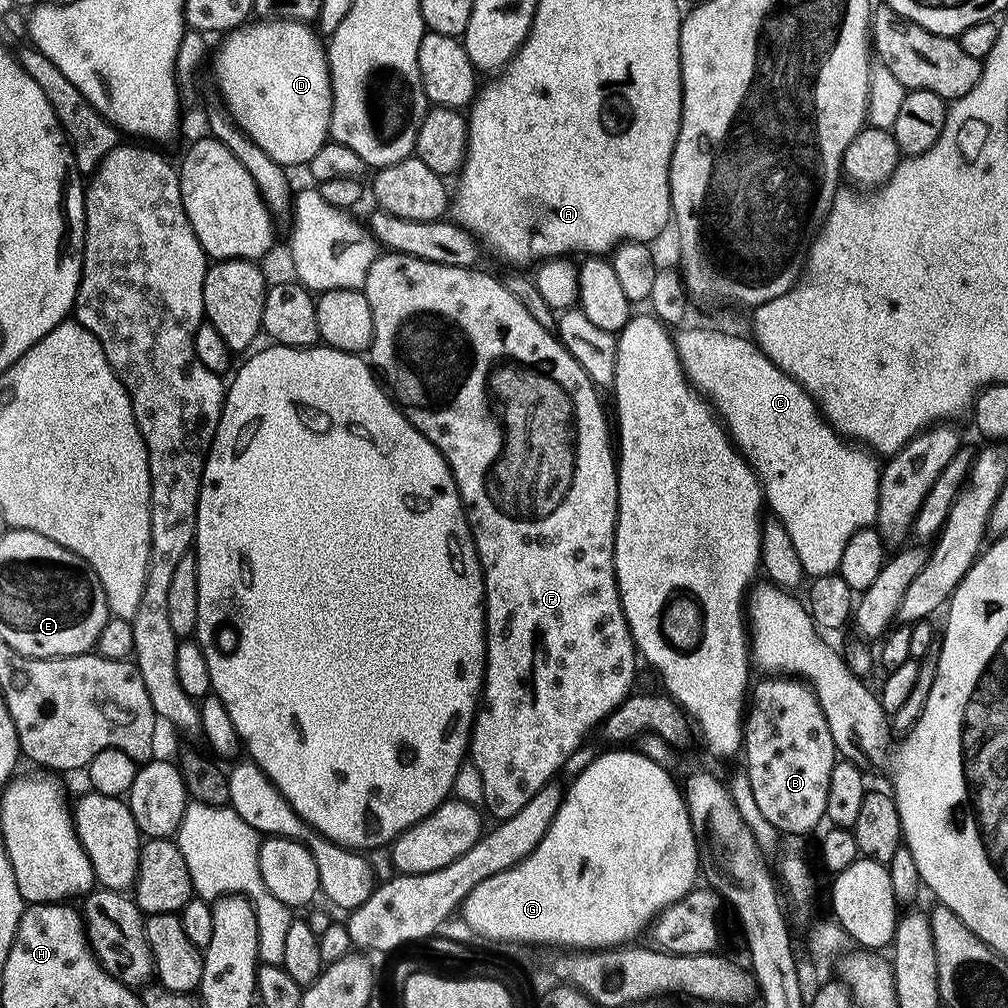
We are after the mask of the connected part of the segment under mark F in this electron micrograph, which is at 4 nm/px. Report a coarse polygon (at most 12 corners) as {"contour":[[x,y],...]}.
{"contour":[[377,255],[370,364],[484,575],[509,820],[633,691],[601,393],[475,267]]}

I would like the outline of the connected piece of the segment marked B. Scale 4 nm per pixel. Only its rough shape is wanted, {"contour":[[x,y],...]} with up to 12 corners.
{"contour":[[762,678],[744,771],[781,833],[825,819],[838,759],[809,685]]}

